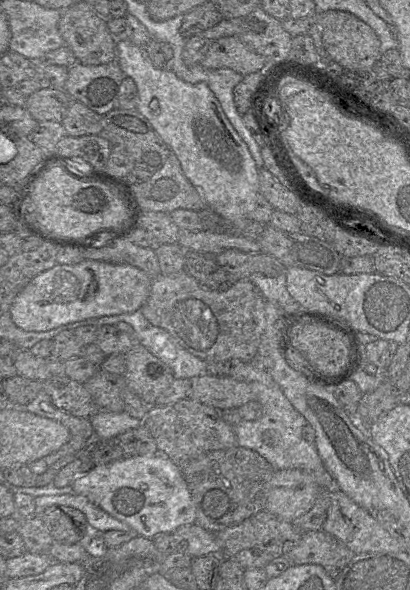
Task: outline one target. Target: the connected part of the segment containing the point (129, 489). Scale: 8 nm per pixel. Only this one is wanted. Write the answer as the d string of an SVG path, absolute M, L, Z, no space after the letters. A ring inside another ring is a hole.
M162 453L95 465L88 474L76 477L71 486L72 494L35 497L34 515L41 517L42 511L54 504L69 506L85 515L92 532L133 529L139 536L150 539L196 522L195 505L180 466Z

